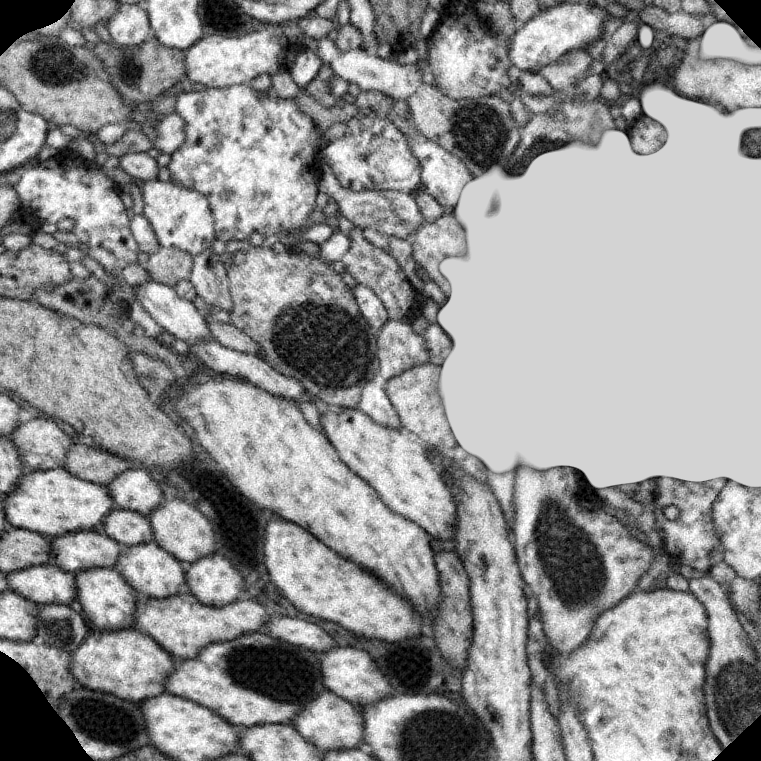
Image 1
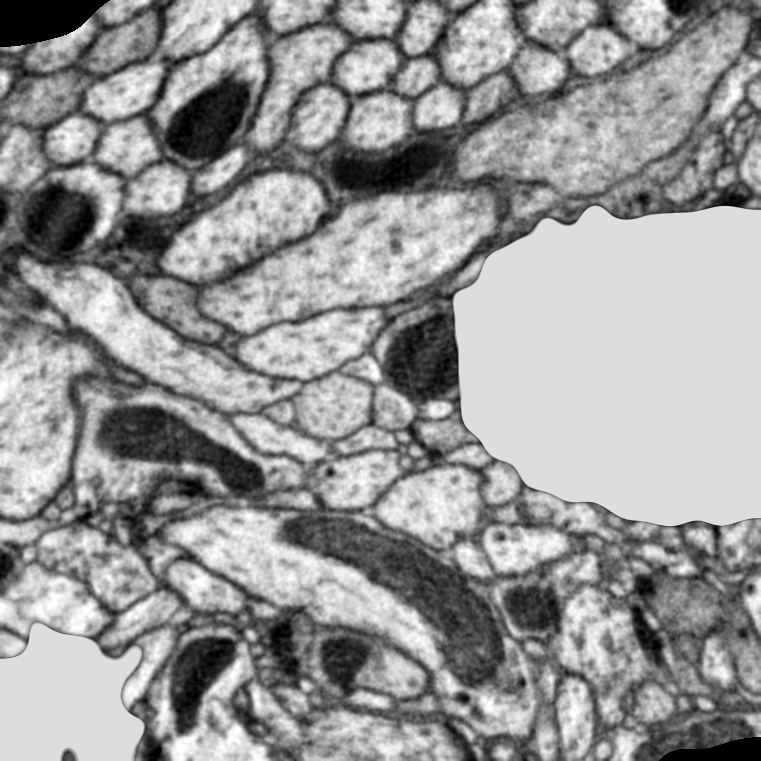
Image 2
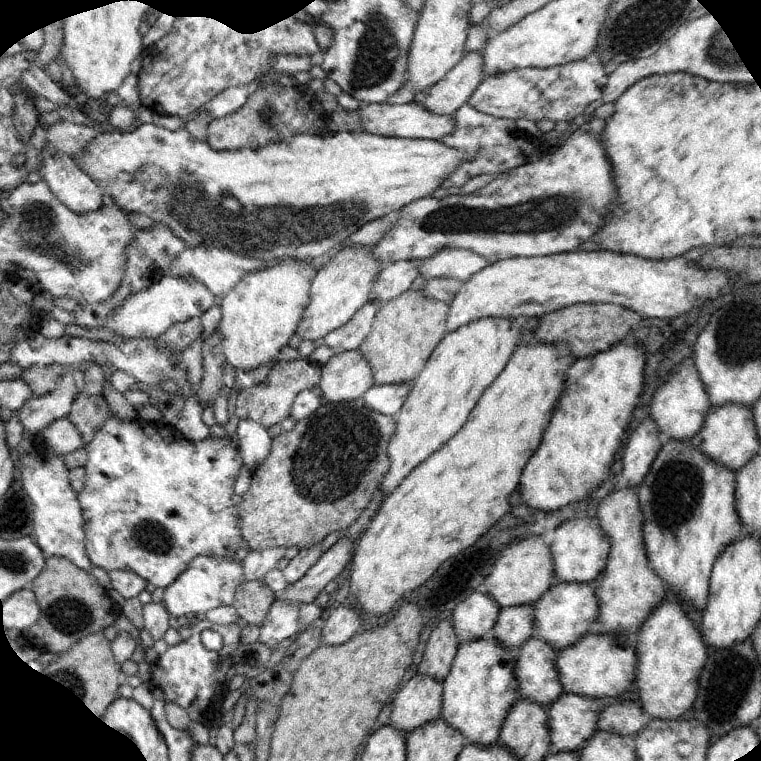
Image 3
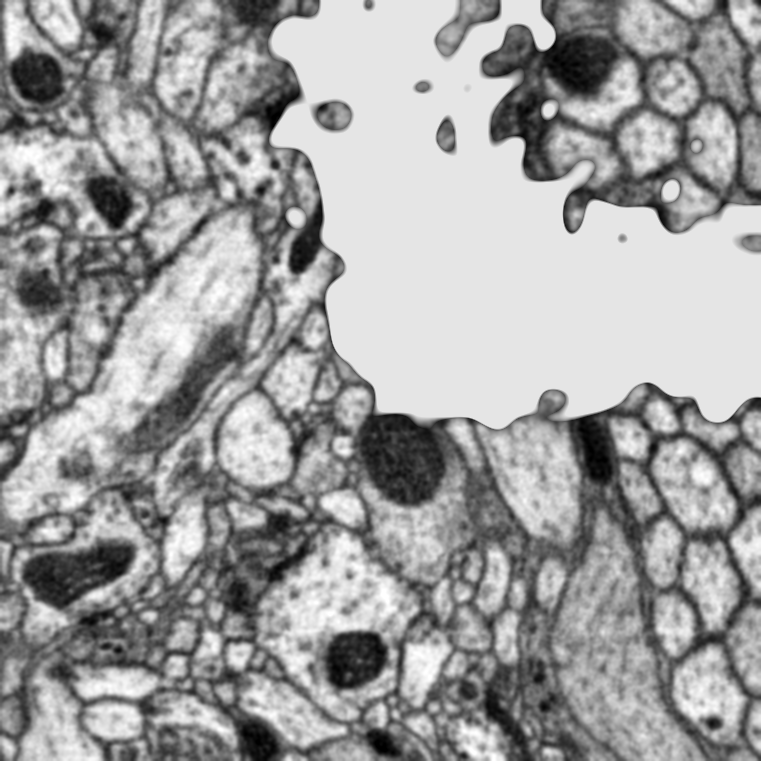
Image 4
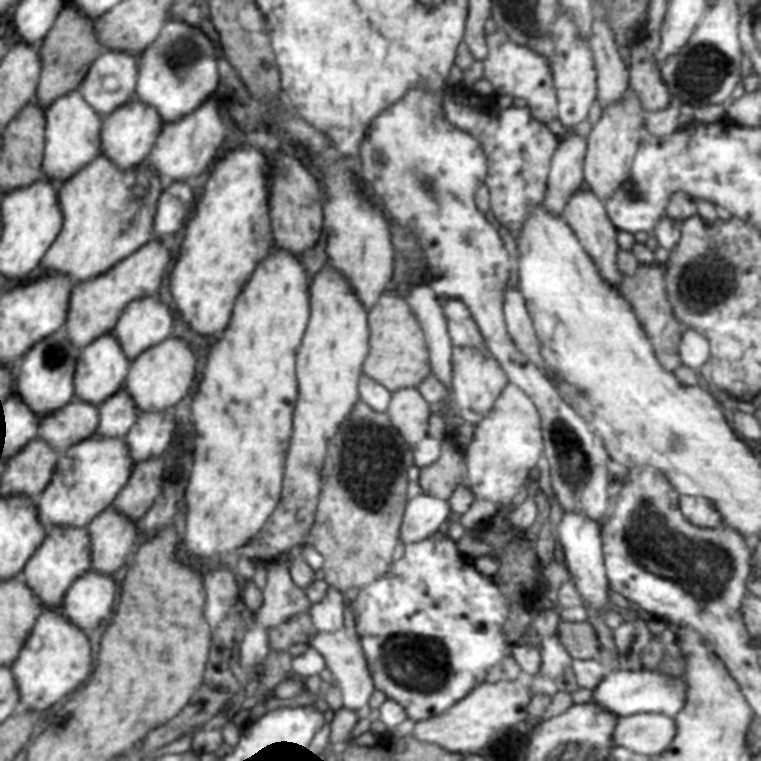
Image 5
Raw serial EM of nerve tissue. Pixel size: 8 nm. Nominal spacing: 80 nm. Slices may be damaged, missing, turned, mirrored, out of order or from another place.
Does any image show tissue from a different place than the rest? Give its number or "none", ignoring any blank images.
none

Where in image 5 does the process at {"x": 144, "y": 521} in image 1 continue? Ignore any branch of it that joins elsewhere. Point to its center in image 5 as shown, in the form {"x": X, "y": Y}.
{"x": 117, "y": 414}

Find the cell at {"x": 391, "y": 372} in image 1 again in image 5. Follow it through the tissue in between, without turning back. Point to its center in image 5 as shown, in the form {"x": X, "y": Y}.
{"x": 407, "y": 412}

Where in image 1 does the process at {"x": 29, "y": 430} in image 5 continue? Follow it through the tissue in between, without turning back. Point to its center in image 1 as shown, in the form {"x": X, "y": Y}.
{"x": 46, "y": 582}

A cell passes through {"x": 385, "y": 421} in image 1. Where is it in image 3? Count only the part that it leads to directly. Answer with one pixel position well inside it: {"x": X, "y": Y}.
{"x": 391, "y": 401}

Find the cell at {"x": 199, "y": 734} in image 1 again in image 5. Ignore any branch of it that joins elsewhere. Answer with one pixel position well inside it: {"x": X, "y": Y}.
{"x": 30, "y": 218}

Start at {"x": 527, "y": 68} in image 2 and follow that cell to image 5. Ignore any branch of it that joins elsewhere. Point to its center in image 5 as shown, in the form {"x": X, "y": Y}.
{"x": 111, "y": 536}

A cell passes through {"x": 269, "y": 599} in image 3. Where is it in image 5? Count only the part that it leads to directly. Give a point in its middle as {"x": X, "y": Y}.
{"x": 300, "y": 629}

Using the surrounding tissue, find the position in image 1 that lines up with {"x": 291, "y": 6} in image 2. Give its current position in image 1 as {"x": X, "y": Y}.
{"x": 153, "y": 666}

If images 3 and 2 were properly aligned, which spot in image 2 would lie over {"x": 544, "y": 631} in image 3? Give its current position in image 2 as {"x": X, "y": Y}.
{"x": 386, "y": 64}

